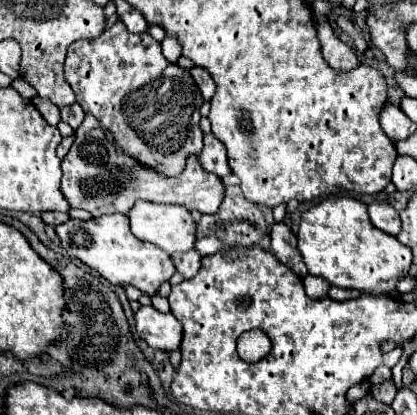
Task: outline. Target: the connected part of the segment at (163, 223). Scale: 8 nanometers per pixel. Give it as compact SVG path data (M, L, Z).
M135 201L135 205L129 211L131 231L137 239L153 243L161 247L165 253L177 253L177 251L191 251L195 243L195 221L191 219L189 211L179 205L159 205L151 201Z

